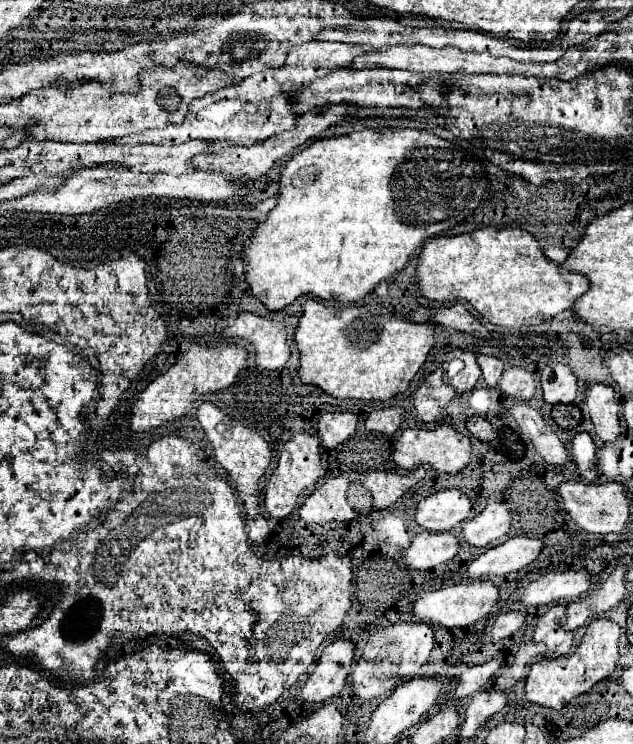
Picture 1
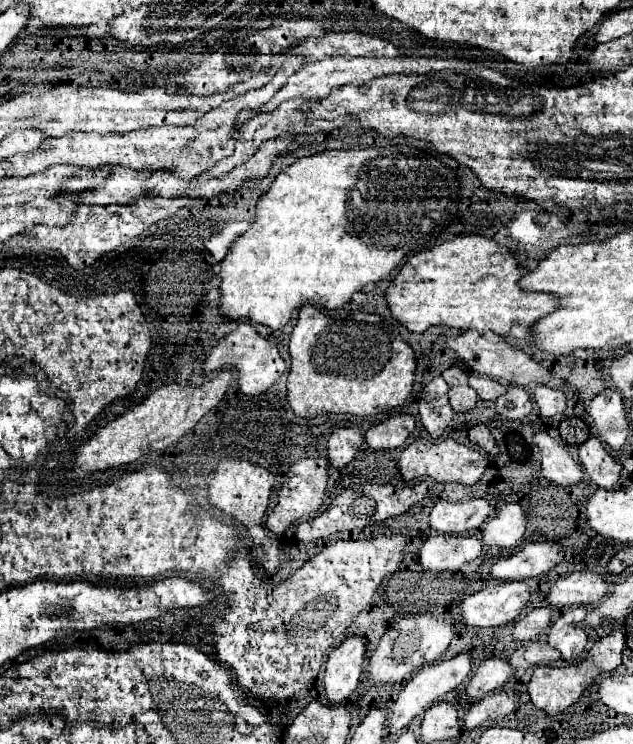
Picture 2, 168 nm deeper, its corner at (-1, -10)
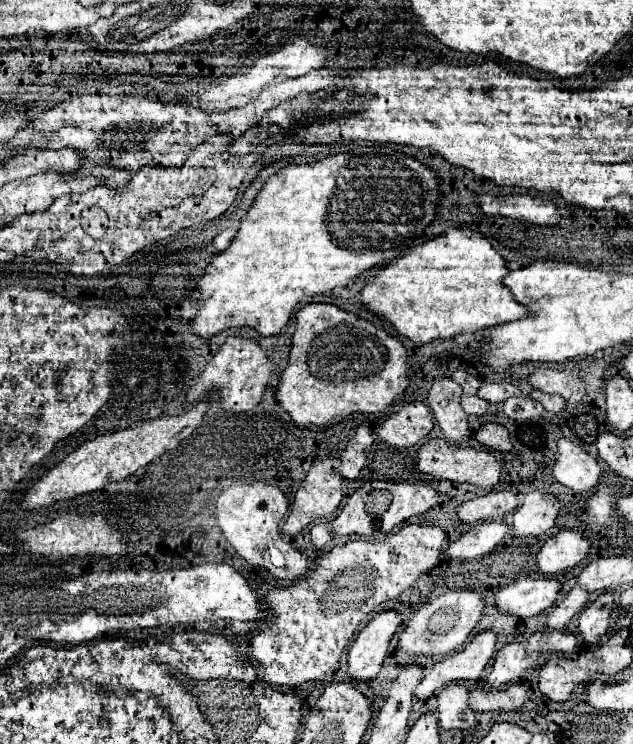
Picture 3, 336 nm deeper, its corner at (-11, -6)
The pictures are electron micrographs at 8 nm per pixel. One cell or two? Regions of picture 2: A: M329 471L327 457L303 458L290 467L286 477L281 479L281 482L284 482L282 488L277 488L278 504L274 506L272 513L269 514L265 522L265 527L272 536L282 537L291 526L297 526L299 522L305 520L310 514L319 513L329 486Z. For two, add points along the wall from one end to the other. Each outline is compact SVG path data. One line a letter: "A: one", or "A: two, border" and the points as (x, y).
A: one

